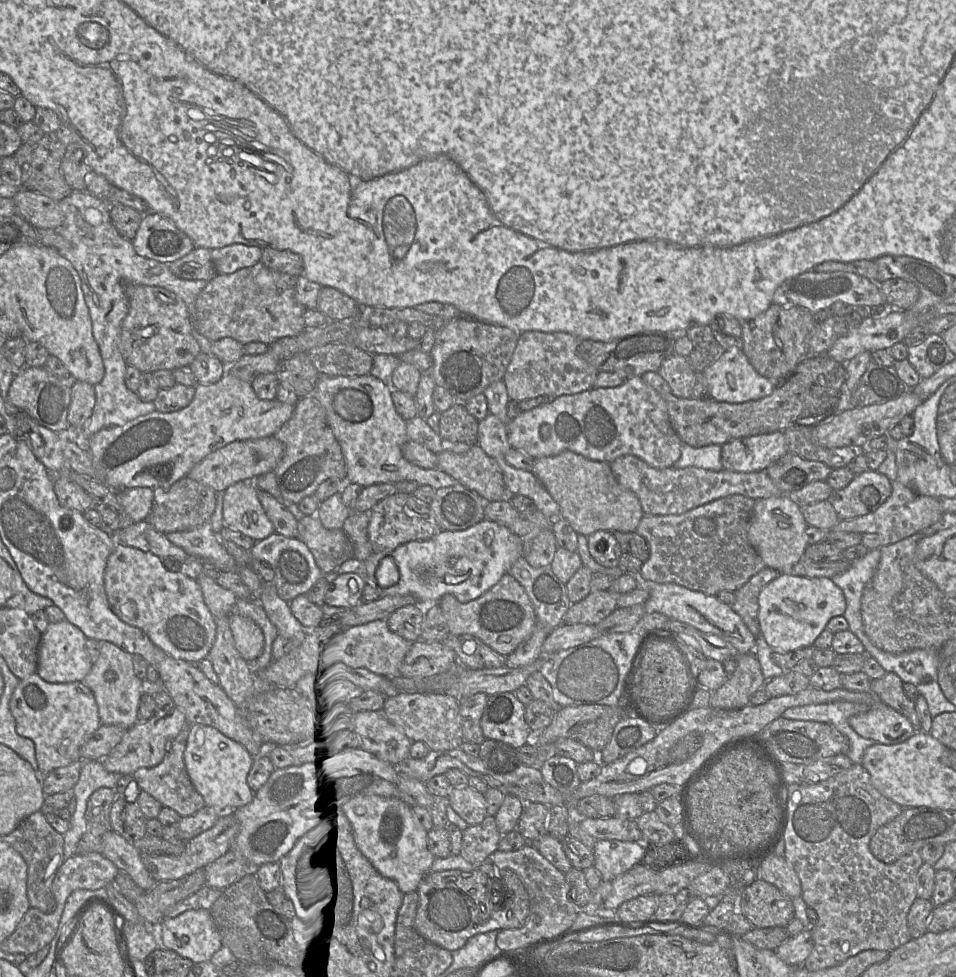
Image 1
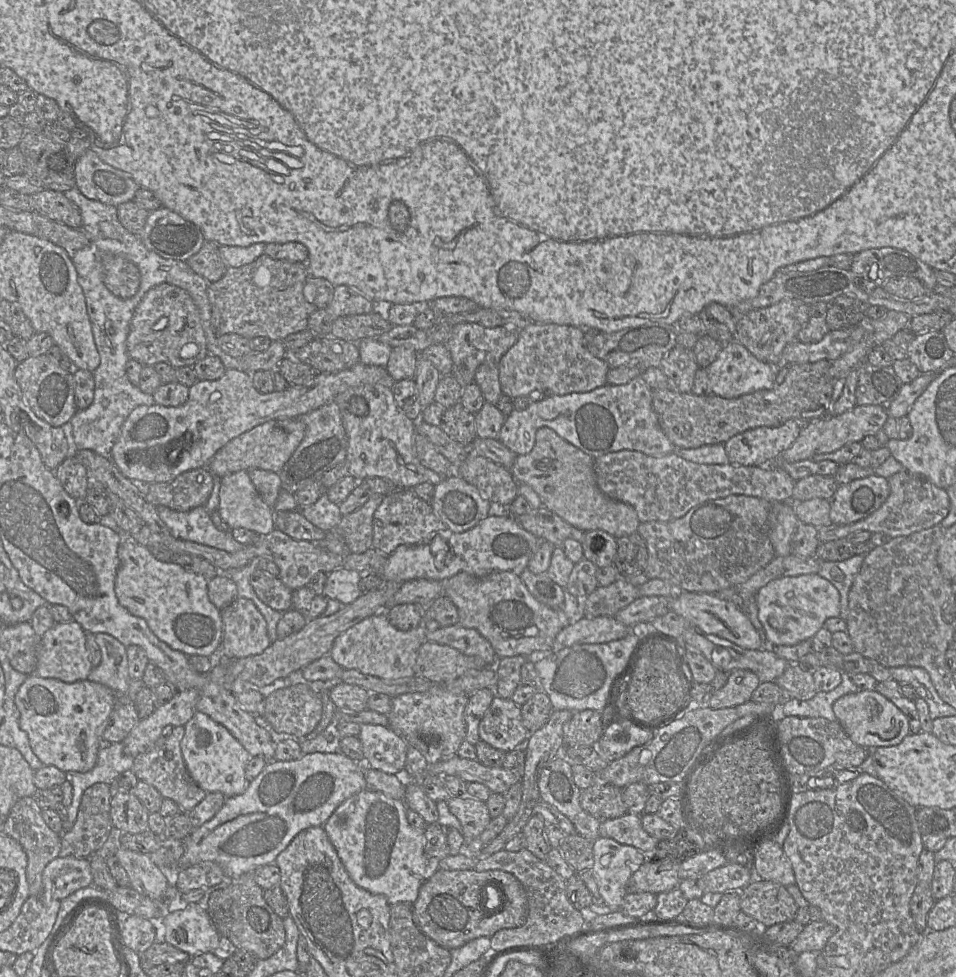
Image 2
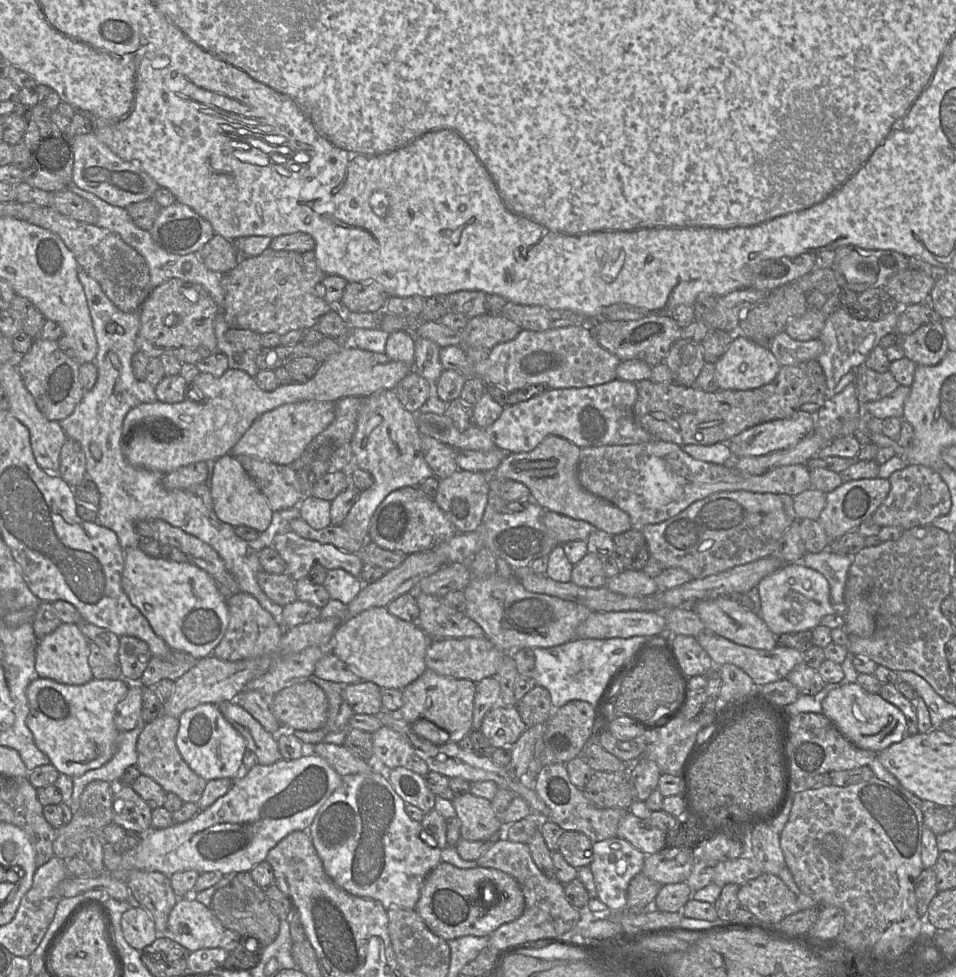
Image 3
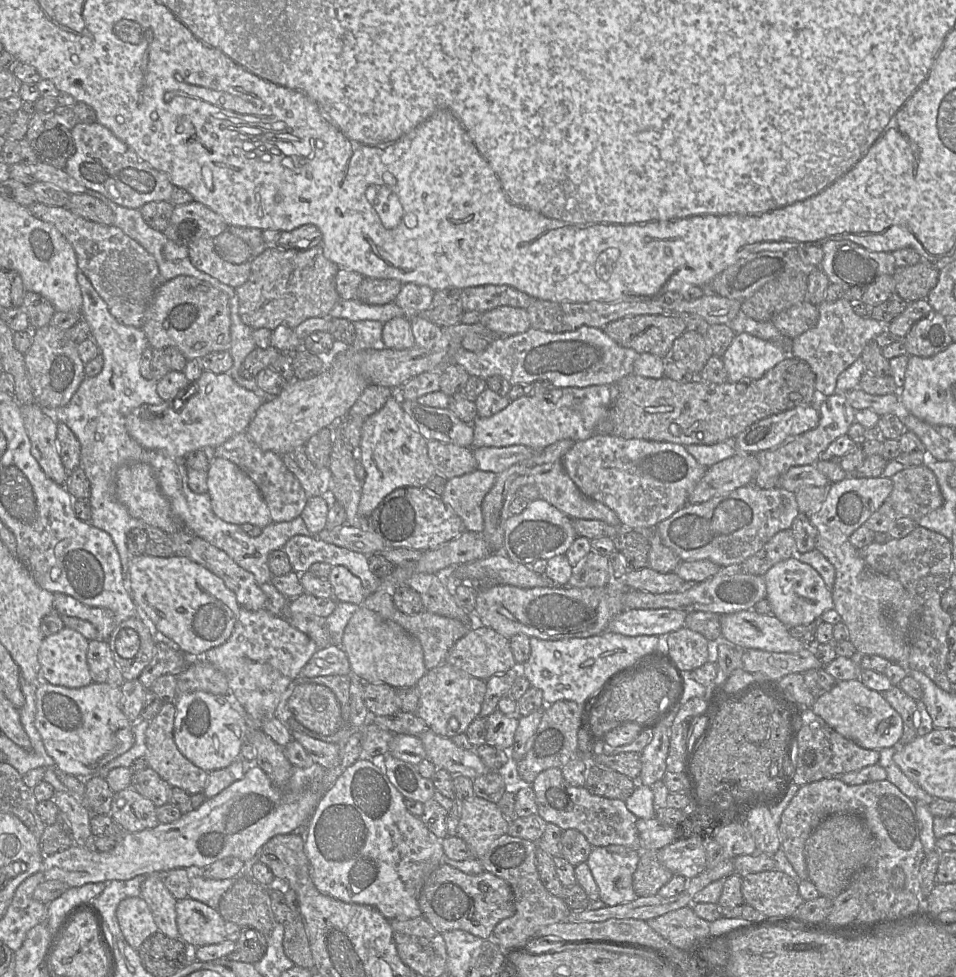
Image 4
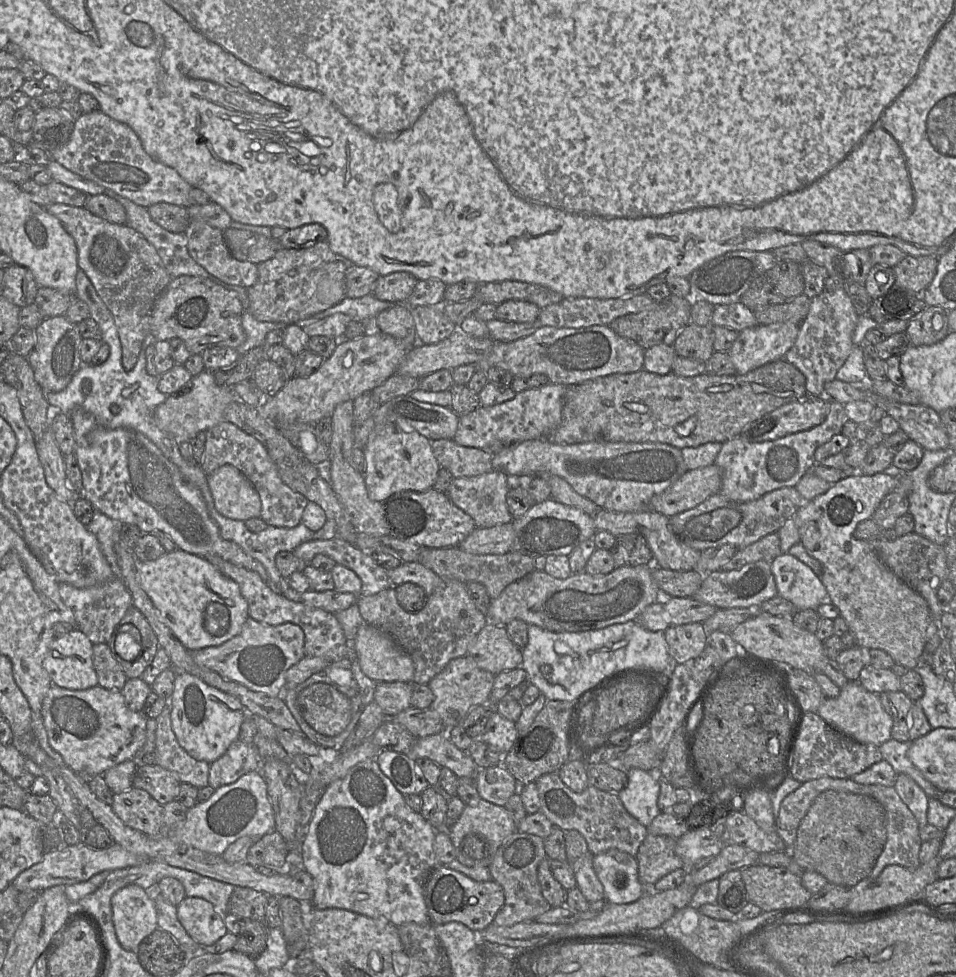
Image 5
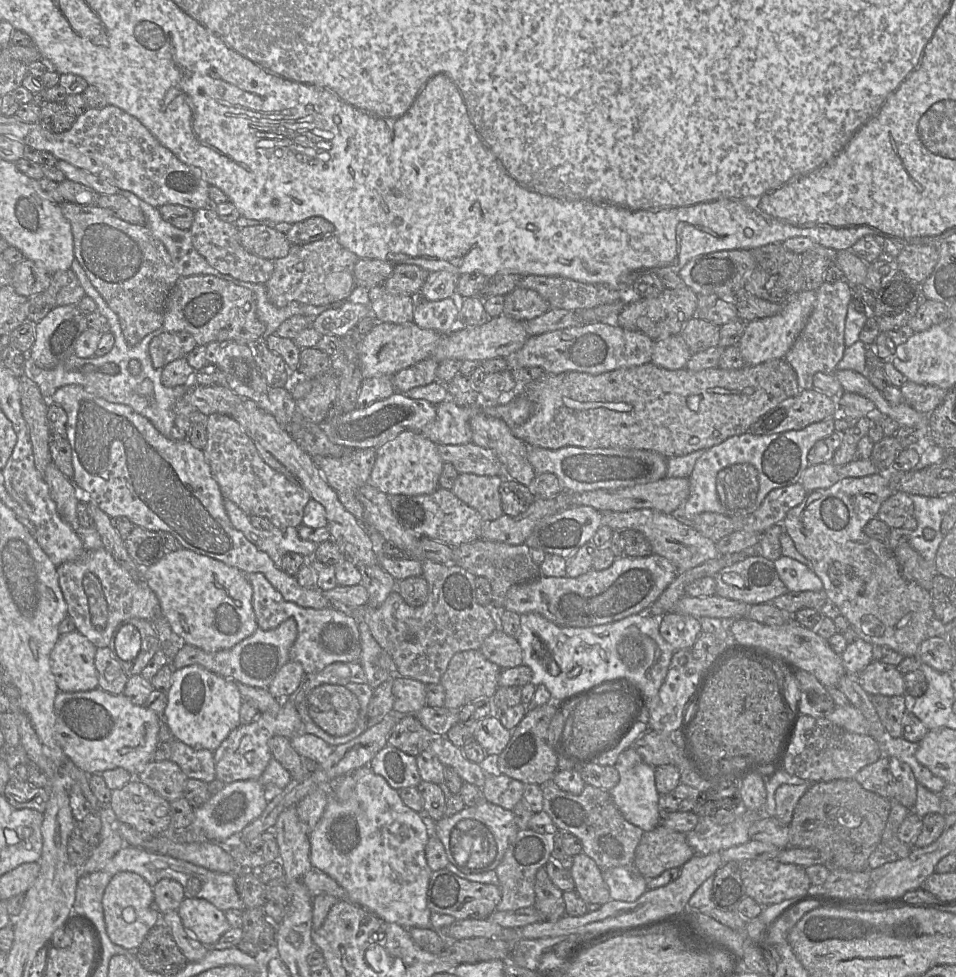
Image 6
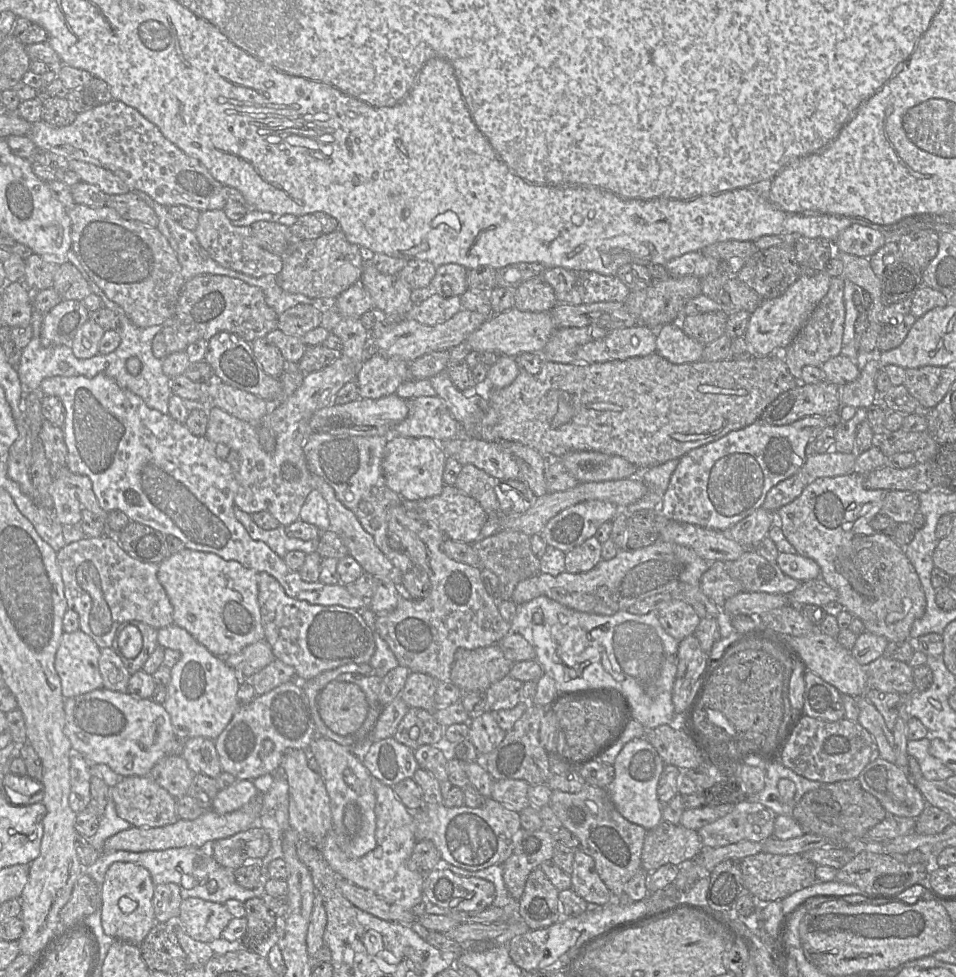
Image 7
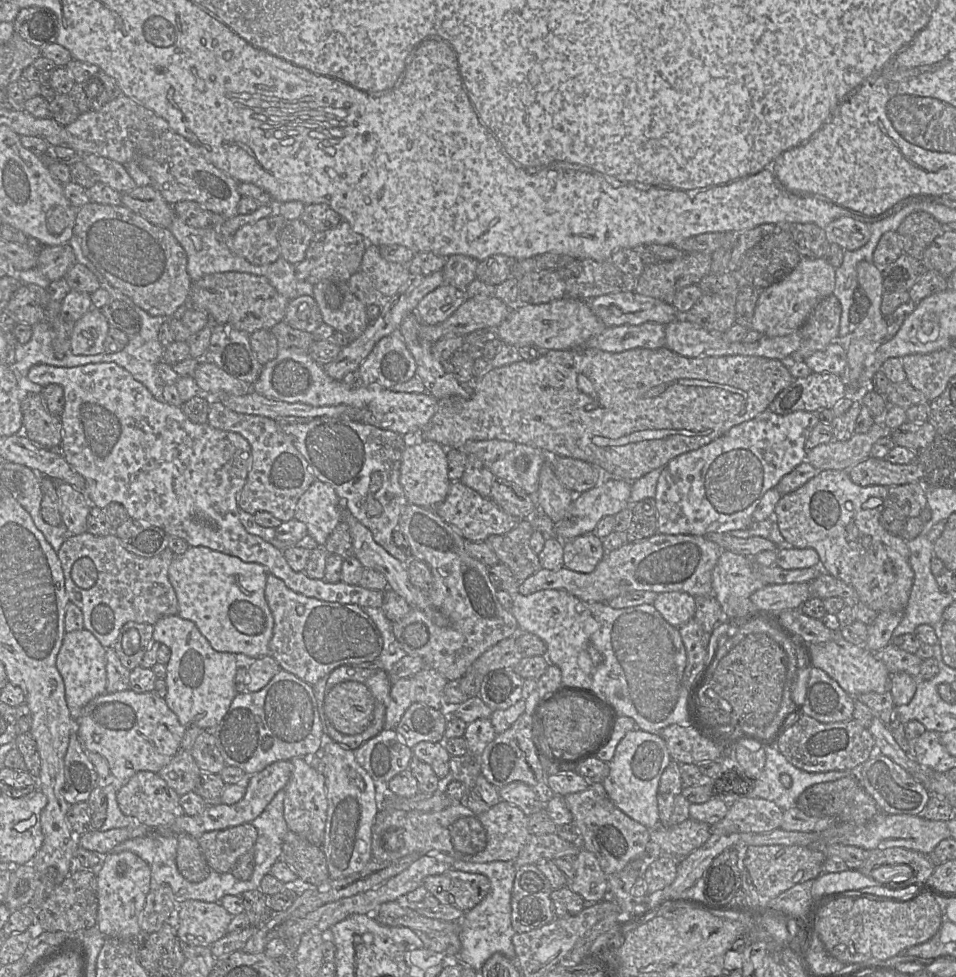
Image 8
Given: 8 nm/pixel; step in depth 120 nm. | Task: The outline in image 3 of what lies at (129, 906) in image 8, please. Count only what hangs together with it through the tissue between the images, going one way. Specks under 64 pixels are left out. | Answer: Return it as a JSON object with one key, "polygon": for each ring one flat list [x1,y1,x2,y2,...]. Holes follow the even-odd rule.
{"polygon":[[131,905,131,908,122,914,121,928,126,942,138,951,142,951,157,938,153,918,139,905]]}

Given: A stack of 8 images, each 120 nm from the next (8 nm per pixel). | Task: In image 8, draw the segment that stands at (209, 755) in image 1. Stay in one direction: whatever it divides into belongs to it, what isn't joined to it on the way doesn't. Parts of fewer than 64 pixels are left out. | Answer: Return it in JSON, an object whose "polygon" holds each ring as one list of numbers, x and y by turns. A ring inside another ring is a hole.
{"polygon":[[178,614,161,618,153,625,153,641,169,648,171,654,166,664,165,682,167,706,177,716,184,727,196,726,204,731,212,731,225,717,236,696,234,678,239,667,236,654,215,651,200,633,194,622,181,618]]}

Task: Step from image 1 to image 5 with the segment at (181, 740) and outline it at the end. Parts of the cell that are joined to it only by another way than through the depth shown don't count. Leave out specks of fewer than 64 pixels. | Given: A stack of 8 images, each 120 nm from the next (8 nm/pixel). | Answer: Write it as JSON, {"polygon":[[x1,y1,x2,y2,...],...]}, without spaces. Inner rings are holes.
{"polygon":[[169,705,156,718,156,723,156,764,173,772,181,783,198,789,209,786,210,764,194,759,179,745,172,730]]}

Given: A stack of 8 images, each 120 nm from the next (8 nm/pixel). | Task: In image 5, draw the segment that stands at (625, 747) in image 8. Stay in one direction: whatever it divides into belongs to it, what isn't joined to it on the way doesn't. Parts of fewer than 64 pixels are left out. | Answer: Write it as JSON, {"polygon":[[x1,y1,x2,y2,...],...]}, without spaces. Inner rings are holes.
{"polygon":[[639,768,627,770,628,783,619,793,626,810,642,825,648,827,661,812,658,807,660,779,656,772]]}

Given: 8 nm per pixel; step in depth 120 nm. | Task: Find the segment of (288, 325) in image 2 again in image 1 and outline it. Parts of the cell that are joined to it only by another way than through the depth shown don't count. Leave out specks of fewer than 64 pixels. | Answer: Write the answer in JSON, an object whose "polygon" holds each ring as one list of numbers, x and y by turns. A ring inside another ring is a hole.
{"polygon":[[262,262,232,274,217,274,207,282,195,303,195,329,210,341,230,337,245,345,262,342,267,345,283,337,296,337,305,329,303,314,306,308,295,299,298,276,272,269]]}

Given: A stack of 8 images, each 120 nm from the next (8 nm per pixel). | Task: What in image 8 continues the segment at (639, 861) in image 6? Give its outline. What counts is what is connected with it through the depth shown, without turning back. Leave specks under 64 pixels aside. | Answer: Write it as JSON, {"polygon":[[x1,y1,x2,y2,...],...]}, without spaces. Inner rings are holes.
{"polygon":[[692,818,672,826,663,826,659,823,657,828,650,830,650,859,668,855,676,860,681,860,702,846,710,835,711,826,709,824]]}

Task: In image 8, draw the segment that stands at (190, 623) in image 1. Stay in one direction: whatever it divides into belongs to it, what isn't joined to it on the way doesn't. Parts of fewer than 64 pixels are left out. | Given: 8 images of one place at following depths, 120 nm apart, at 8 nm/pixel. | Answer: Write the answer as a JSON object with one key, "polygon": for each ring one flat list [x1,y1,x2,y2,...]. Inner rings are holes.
{"polygon":[[204,546,188,547,183,554,174,555,168,568,168,579,178,602,178,615,194,622,215,651,236,654,238,661,249,663,270,654,274,619,264,595,268,574,259,563,243,562,235,556]]}

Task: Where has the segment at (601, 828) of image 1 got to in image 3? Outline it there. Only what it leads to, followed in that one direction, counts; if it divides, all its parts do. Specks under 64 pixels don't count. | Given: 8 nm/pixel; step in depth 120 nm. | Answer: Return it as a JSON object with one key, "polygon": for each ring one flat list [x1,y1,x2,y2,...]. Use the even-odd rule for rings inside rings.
{"polygon":[[631,812,620,820,617,837,627,840,645,855,662,850,666,845,667,833,651,825,649,820,636,817]]}

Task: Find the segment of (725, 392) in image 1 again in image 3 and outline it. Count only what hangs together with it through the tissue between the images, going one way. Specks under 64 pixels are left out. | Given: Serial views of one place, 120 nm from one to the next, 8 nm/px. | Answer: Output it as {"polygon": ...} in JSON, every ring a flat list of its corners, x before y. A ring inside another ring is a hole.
{"polygon":[[735,333,715,368,721,390,750,390,774,380,781,365,768,347]]}

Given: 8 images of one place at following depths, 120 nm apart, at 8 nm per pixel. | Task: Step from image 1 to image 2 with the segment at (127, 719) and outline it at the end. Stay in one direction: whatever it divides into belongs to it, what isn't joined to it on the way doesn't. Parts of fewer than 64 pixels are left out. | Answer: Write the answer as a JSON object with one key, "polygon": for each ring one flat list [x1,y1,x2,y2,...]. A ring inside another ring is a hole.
{"polygon":[[106,633,94,635,101,651,100,664,92,668,88,680,109,687,118,696,127,696,130,677,126,646]]}

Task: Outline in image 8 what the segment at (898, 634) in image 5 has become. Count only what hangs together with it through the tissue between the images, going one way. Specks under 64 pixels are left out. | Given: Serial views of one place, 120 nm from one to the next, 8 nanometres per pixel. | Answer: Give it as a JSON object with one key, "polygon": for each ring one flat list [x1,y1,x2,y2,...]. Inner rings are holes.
{"polygon":[[825,470,820,471,812,479,806,482,803,486,797,490,783,495,774,510,774,519,778,524,779,530,785,539,785,542,788,547,805,549,811,548,814,549,820,558,820,567,822,571,831,574,832,576,841,579,845,583,851,585,857,592,858,601,864,603,866,606,876,611,877,613,882,611,891,611,891,612,904,612,911,593,914,572,909,563,909,549,907,546,907,541,904,540,900,535,893,535,886,531,881,523,880,516,884,508,887,506,887,496,888,488,881,485,872,485,872,486,860,486,855,484,848,471,842,470]]}

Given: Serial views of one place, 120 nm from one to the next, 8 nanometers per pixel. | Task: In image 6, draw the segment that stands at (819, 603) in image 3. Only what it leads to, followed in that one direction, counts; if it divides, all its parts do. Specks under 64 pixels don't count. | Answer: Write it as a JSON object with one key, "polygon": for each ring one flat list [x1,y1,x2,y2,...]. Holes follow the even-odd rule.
{"polygon":[[783,555,774,561,774,565,789,592,823,590,821,579,809,566]]}

